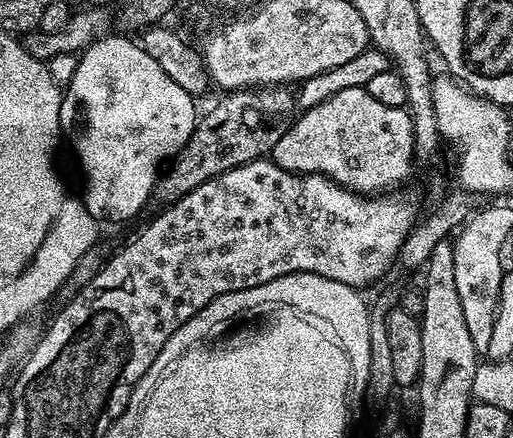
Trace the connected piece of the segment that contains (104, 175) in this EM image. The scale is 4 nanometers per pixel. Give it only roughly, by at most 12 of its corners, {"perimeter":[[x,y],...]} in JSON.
{"perimeter":[[136,41],[82,49],[61,99],[98,223],[150,201],[199,121]]}

